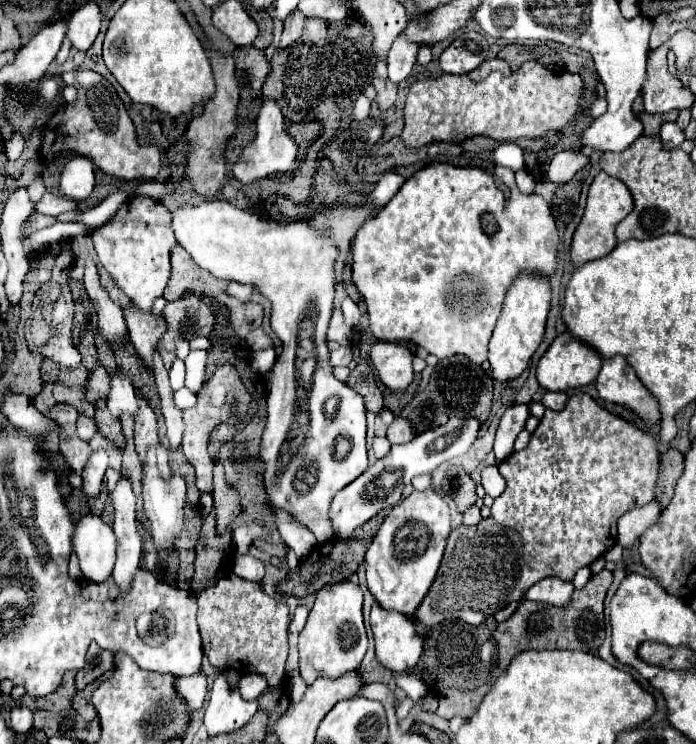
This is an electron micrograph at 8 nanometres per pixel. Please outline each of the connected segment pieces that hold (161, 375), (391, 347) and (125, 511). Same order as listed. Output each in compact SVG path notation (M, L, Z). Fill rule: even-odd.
M155 353L155 357L153 357L153 377L157 383L159 397L161 397L161 413L165 417L165 425L167 425L167 449L177 451L177 449L181 449L181 439L183 439L183 413L173 403L173 389L169 385L167 369L163 367L159 353Z
M377 341L371 349L371 361L377 377L393 391L403 391L413 381L413 353L401 343Z
M123 477L117 489L111 493L115 507L113 531L119 539L117 563L113 569L113 579L127 593L131 589L131 581L135 577L135 569L139 569L141 559L141 533L135 521L135 495L131 491L131 483Z

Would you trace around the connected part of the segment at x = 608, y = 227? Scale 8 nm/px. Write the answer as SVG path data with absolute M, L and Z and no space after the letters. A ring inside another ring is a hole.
M601 171L591 187L589 187L589 195L587 195L587 205L585 205L585 213L581 217L581 223L577 225L575 233L573 233L573 241L571 241L571 249L569 249L569 257L571 257L571 263L575 267L579 265L585 265L587 261L593 261L593 259L599 259L599 257L605 257L615 245L617 245L617 239L615 239L615 225L629 215L629 211L633 209L633 197L627 189L625 183L621 183L619 179L607 175L605 171Z

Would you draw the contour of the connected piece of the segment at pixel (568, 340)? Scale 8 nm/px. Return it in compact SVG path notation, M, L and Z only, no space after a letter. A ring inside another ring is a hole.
M563 331L561 335L555 337L555 341L545 351L545 355L539 359L539 363L537 363L537 381L547 391L575 389L575 387L593 383L599 375L601 363L603 363L603 359L601 359L597 349L589 347L581 339L575 339L575 335L571 335L569 331Z

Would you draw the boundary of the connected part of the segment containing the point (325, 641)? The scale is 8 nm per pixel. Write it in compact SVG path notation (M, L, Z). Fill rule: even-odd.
M351 581L325 585L317 591L315 605L299 635L299 669L307 685L317 677L339 677L361 665L367 651L367 633L363 625L363 591Z

